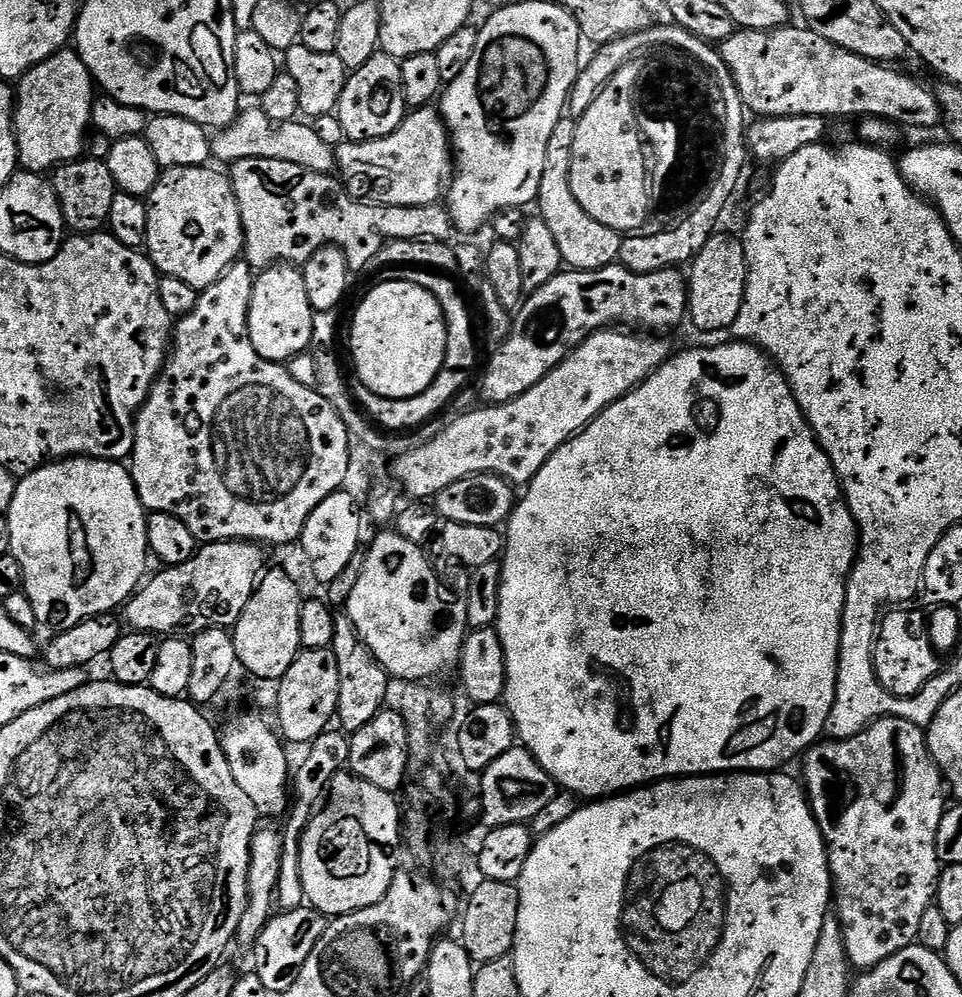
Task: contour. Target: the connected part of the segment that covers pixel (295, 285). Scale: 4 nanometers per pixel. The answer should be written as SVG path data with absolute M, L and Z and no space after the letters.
M278 263L265 268L256 276L254 290L250 294L248 329L254 350L267 360L287 362L312 346L312 307L306 294L306 282L299 267Z

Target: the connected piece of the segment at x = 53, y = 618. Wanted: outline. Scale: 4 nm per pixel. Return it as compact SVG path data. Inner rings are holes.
M69 458L49 462L37 472L32 472L17 483L14 502L10 502L6 515L10 526L10 554L16 559L24 575L22 591L30 598L30 602L34 602L37 625L43 626L45 624L48 628L54 628L53 630L65 630L78 626L84 620L115 613L116 607L119 609L121 606L127 605L145 579L144 571L148 568L148 560L150 561L148 539L146 538L148 518L146 510L138 498L138 490L132 481L131 471L123 463L115 460L94 460L91 458Z

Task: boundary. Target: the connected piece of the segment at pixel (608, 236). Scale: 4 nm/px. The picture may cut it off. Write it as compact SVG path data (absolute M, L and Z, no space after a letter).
M562 118L558 126L554 126L550 134L550 142L546 145L546 164L542 166L542 182L538 182L538 194L535 207L540 207L538 219L546 224L558 246L558 254L562 254L564 264L578 272L589 272L605 268L617 263L620 258L621 233L614 231L601 222L596 222L590 214L586 214L571 190L571 146L577 121Z

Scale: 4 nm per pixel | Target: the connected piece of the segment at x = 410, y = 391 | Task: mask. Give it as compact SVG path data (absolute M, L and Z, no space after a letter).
M389 278L385 284L372 288L364 296L364 301L356 308L356 317L352 320L352 364L356 367L359 383L364 384L376 395L386 399L410 399L422 394L444 367L446 352L446 324L442 306L422 286Z

